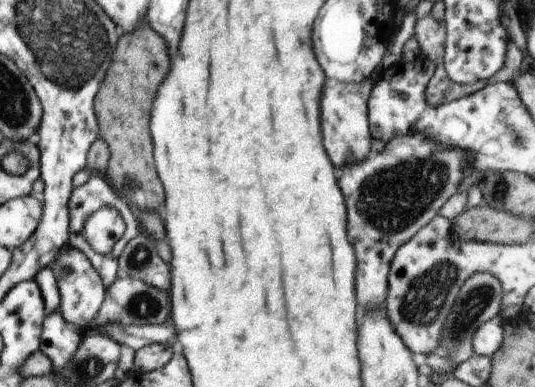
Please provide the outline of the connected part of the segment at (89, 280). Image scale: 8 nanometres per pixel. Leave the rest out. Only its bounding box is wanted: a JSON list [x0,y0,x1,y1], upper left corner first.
[48,249,106,329]

